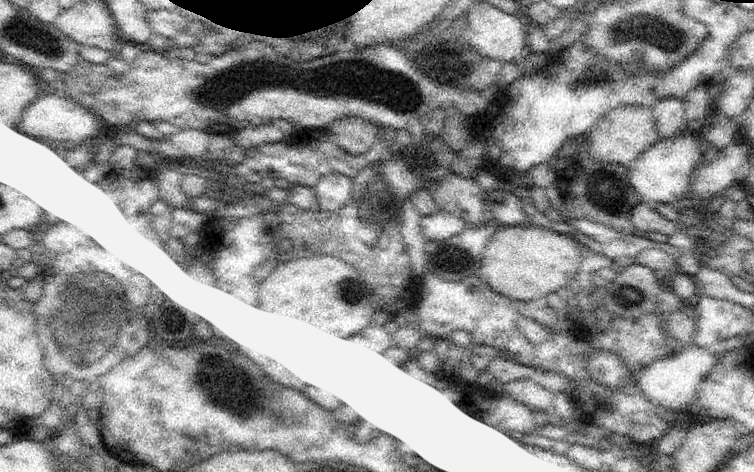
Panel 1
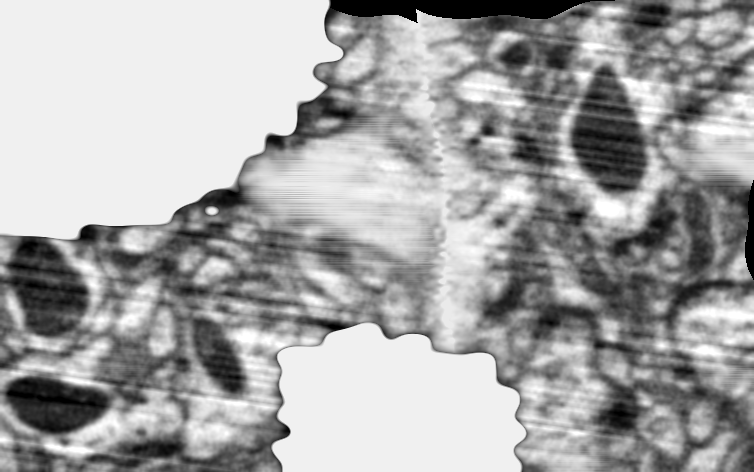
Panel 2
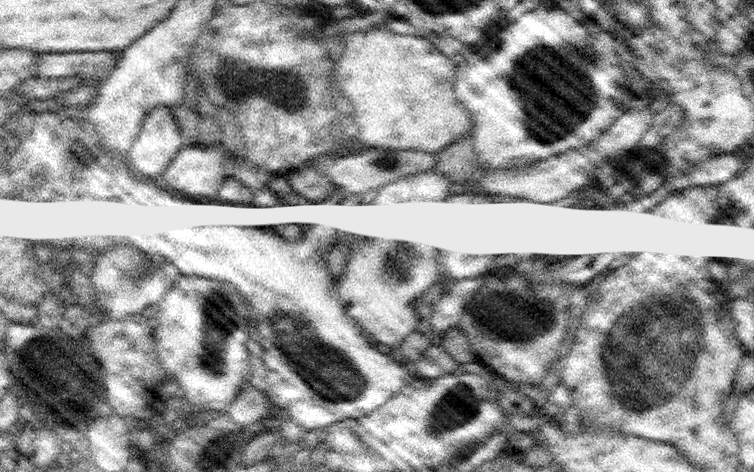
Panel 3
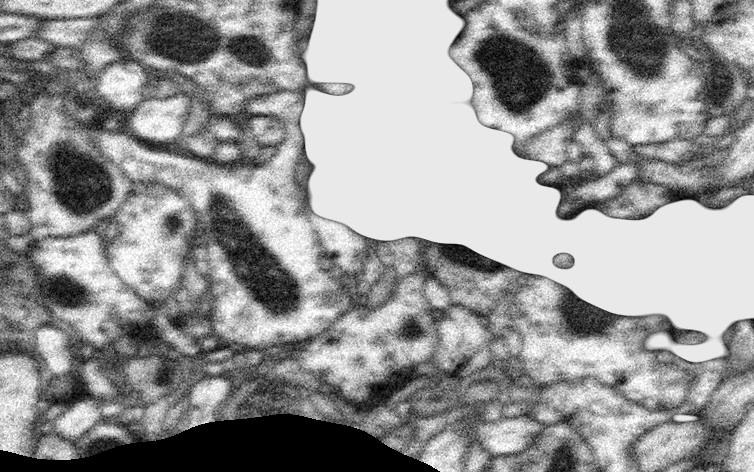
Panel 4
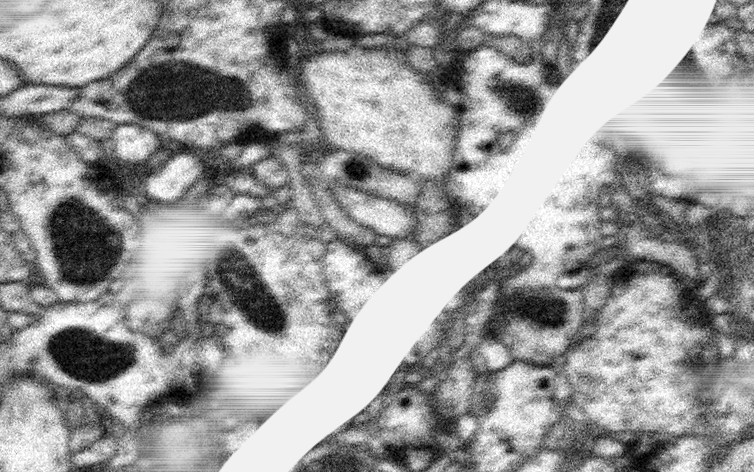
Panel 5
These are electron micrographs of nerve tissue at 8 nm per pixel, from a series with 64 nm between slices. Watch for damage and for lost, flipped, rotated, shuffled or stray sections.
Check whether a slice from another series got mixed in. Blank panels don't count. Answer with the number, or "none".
1

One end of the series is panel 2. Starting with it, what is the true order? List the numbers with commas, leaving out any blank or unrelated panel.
2, 5, 4, 3

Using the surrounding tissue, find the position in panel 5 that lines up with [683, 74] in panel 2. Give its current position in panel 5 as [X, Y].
[752, 33]

